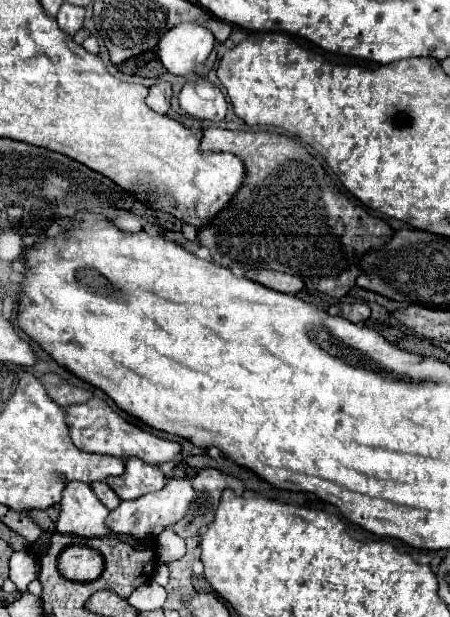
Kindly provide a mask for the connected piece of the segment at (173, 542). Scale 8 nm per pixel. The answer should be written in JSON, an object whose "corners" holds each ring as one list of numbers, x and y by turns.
{"corners":[[164,529,160,535,158,535,158,561,162,563,172,563,180,557,184,557,186,553,186,545,184,545,184,539,174,535,174,531,170,529]]}

